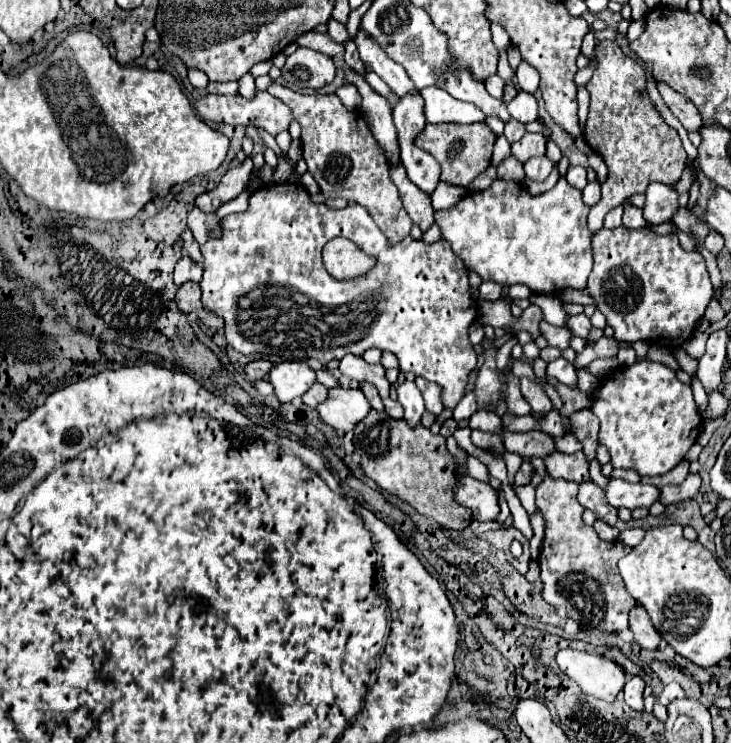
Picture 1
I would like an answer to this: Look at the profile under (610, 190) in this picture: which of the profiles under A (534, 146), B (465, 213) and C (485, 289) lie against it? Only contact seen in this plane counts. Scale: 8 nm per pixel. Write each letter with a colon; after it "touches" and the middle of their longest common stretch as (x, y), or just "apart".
A: apart
B: touches (587, 222)
C: apart

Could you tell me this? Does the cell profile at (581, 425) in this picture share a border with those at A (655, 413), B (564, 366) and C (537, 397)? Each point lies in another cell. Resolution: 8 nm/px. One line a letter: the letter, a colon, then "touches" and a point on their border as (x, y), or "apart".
A: touches (599, 424)
B: apart
C: apart

